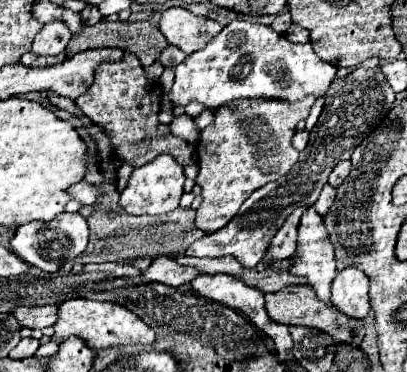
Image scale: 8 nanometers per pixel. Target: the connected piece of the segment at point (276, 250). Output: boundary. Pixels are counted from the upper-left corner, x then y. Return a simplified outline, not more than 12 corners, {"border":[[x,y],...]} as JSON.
{"border":[[296,209],[278,229],[262,263],[288,259],[296,251],[300,215]]}

